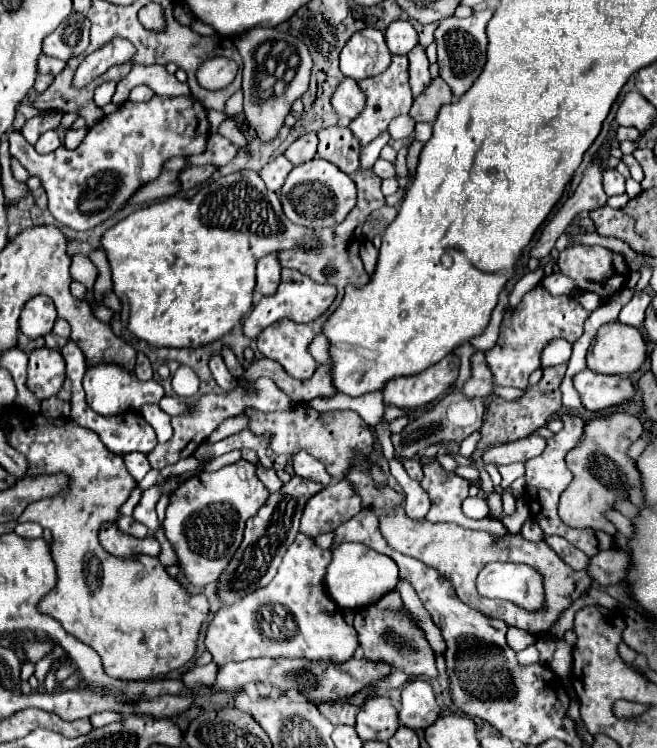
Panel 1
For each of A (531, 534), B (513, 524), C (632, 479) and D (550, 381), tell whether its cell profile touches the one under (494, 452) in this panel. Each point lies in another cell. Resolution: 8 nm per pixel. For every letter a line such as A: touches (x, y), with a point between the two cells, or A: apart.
A: apart
B: apart
C: apart
D: touches (508, 442)

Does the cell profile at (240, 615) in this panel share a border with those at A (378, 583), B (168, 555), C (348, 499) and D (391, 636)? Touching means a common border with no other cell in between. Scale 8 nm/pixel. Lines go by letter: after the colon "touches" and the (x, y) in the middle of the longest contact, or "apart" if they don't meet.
A: touches (324, 584)
B: apart
C: touches (307, 535)
D: touches (357, 635)

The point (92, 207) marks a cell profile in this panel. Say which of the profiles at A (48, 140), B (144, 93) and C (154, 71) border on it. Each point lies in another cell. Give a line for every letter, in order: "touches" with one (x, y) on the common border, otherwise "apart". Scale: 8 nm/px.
A: touches (44, 153)
B: touches (143, 101)
C: touches (173, 96)

